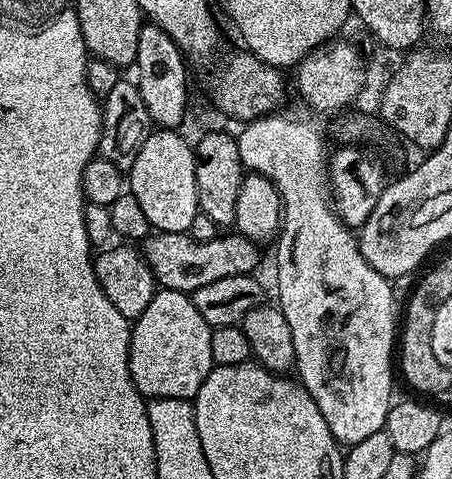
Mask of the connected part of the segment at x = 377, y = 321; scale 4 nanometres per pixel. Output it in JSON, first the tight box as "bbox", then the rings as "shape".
{"bbox":[236,113,400,445],"shape":[[[271,113],[263,116],[259,119],[253,119],[247,122],[245,126],[242,127],[242,132],[237,132],[236,138],[238,140],[238,148],[240,149],[240,161],[242,162],[243,168],[247,172],[263,175],[268,177],[268,181],[272,181],[275,186],[278,187],[278,192],[282,198],[282,226],[276,236],[276,244],[278,243],[278,299],[276,299],[277,306],[281,307],[284,317],[288,321],[288,329],[292,329],[292,345],[294,346],[294,367],[296,372],[298,371],[297,378],[300,380],[303,387],[306,389],[306,394],[309,398],[316,401],[316,405],[320,409],[320,413],[324,413],[324,421],[328,421],[328,429],[332,429],[332,437],[337,439],[339,444],[349,445],[355,443],[356,441],[364,441],[364,437],[372,437],[372,433],[383,430],[386,426],[386,418],[392,406],[392,400],[395,398],[394,395],[394,375],[396,379],[396,324],[399,322],[400,315],[394,312],[394,291],[392,288],[391,280],[384,278],[380,273],[376,273],[376,269],[372,269],[372,265],[368,265],[368,261],[364,261],[364,253],[360,253],[358,248],[358,241],[355,232],[351,228],[347,227],[345,223],[342,222],[341,217],[339,217],[338,212],[334,209],[334,204],[332,202],[332,196],[328,190],[328,150],[326,151],[326,143],[322,140],[322,135],[309,123],[306,119],[293,119],[290,115],[280,115],[282,113]]]}

